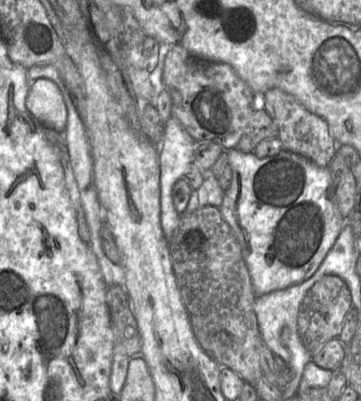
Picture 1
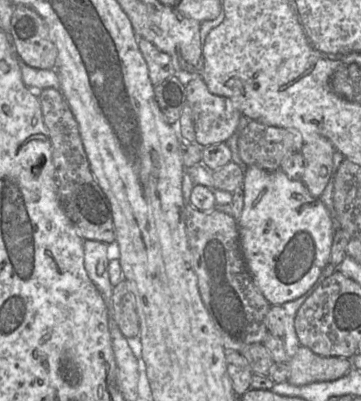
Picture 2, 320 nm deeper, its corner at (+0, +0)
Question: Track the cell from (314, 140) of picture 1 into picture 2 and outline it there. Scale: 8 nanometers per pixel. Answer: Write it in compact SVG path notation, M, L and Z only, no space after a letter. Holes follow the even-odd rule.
M325 137L303 144L300 153L304 157L304 174L301 178L314 197L320 197L329 182L336 148Z

